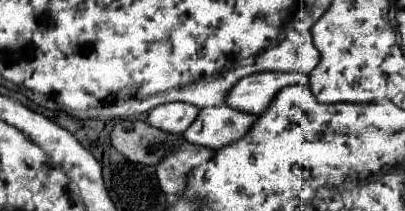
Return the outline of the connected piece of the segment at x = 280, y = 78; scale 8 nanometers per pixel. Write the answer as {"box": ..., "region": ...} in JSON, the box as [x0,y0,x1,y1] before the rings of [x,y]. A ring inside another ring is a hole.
{"box":[225,71,309,115],"region":[[[263,71],[263,73],[247,75],[231,87],[225,103],[233,109],[239,109],[251,115],[261,115],[267,109],[267,105],[273,101],[275,93],[293,83],[307,85],[309,77],[297,71],[289,71],[289,73]]]}

